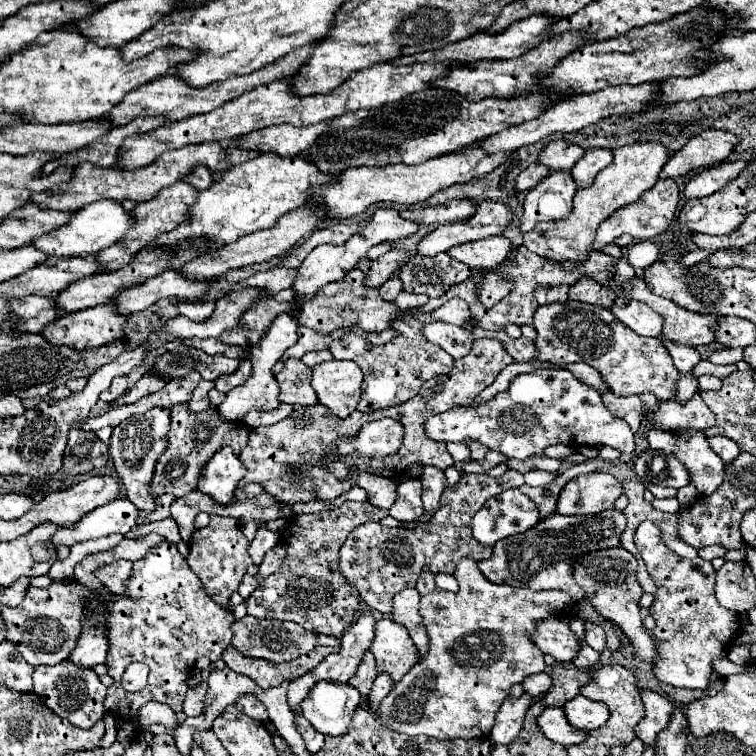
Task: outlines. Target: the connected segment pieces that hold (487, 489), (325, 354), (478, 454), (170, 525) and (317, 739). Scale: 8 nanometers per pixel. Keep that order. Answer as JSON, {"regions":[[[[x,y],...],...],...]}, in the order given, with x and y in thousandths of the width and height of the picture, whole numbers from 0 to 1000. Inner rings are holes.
{"regions":[[[[669,622],[661,632],[648,632],[643,627],[611,627],[603,643],[587,646],[582,672],[571,690],[550,698],[513,698],[500,690],[484,690],[481,696],[468,698],[450,725],[450,757],[474,778],[479,794],[492,807],[513,812],[519,804],[519,788],[534,778],[548,778],[561,749],[566,749],[574,759],[598,759],[601,746],[606,746],[608,738],[622,735],[627,741],[640,741],[648,735],[651,725],[632,720],[624,709],[624,683],[646,659],[690,640],[693,630],[683,622]]],[[[426,463],[426,466],[407,466],[405,471],[399,471],[399,479],[405,479],[410,487],[415,487],[418,481],[426,481],[431,476],[439,476],[439,468],[434,463]]],[[[616,582],[614,587],[622,593],[622,608],[638,608],[646,598],[646,593],[638,593],[638,587],[632,582]]],[[[220,685],[220,688],[212,688],[212,690],[193,693],[193,696],[180,696],[180,698],[177,698],[177,701],[172,701],[167,709],[169,709],[169,712],[183,712],[185,706],[190,709],[190,706],[206,704],[206,706],[220,709],[220,712],[222,712],[222,714],[228,714],[228,717],[235,717],[235,714],[238,714],[238,709],[235,709],[235,704],[230,704],[230,698],[233,698],[233,690],[230,690],[228,685]]],[[[392,947],[389,955],[392,955],[392,963],[394,963],[394,968],[399,971],[399,976],[405,981],[407,995],[410,997],[421,995],[426,989],[426,984],[429,984],[429,974],[423,968],[415,968],[415,963],[410,963],[410,958],[405,958],[405,952],[399,952],[399,947]]]]}

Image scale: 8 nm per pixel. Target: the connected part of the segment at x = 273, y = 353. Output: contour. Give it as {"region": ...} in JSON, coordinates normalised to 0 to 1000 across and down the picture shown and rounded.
{"region":[[[389,410],[373,413],[362,421],[362,429],[354,431],[354,437],[347,442],[344,452],[336,460],[331,460],[331,479],[333,479],[331,500],[320,511],[304,516],[299,521],[299,529],[288,537],[288,545],[294,545],[294,553],[299,553],[304,558],[315,558],[331,542],[365,542],[370,537],[368,526],[365,526],[368,508],[360,495],[360,484],[370,476],[373,466],[378,466],[384,458],[389,458],[394,452],[394,434],[397,434],[397,426],[394,426]]]}

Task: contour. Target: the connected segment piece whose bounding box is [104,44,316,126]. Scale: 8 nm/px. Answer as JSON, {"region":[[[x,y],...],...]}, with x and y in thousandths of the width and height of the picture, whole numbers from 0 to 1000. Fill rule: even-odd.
{"region":[[[410,58],[405,63],[392,63],[389,69],[368,77],[362,85],[354,85],[352,90],[344,90],[341,95],[331,95],[325,101],[310,101],[310,103],[296,106],[296,108],[283,108],[283,111],[275,111],[272,116],[251,116],[235,101],[220,98],[214,103],[206,103],[206,106],[201,106],[196,111],[188,111],[188,114],[177,116],[172,124],[167,124],[167,132],[156,135],[156,140],[151,140],[143,153],[138,153],[138,159],[143,159],[151,167],[161,167],[161,164],[172,161],[180,153],[214,153],[220,161],[235,161],[235,159],[243,159],[243,156],[257,153],[257,151],[272,151],[272,148],[294,140],[296,135],[302,135],[304,130],[315,130],[323,122],[336,119],[339,114],[389,101],[394,95],[397,85],[402,79],[407,79],[407,74],[415,66],[415,61],[418,58]]]}

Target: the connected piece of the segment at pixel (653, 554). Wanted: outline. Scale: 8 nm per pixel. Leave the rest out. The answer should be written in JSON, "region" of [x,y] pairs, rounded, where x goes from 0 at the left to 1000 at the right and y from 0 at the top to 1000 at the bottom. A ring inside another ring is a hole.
{"region":[[[849,690],[844,696],[839,720],[870,776],[860,806],[868,823],[865,844],[870,857],[865,892],[873,902],[886,907],[934,913],[942,892],[942,876],[966,860],[968,841],[974,841],[976,831],[981,833],[979,815],[947,796],[947,754],[942,746],[929,738],[913,743],[886,730],[881,722],[876,722],[873,704],[862,690]]]}

